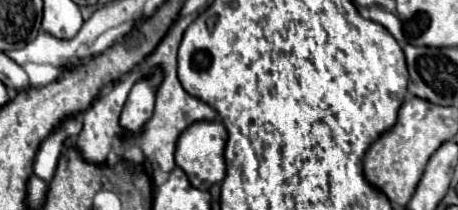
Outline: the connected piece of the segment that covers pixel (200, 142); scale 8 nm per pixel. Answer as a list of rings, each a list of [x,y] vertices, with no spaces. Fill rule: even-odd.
[[[194,122],[190,128],[182,132],[176,144],[176,164],[186,172],[190,184],[198,190],[208,190],[212,184],[222,182],[226,174],[224,166],[224,144],[226,144],[226,128],[222,122]]]

